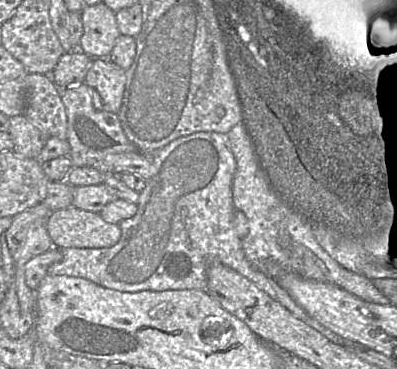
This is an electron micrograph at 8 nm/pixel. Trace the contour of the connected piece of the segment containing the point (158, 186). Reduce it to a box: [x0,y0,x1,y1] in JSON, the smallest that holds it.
[48,132,344,346]

